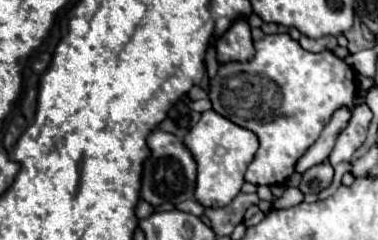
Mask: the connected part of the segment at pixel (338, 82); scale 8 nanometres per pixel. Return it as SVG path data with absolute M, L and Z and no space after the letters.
M288 33L266 35L254 43L254 49L256 53L250 61L230 61L220 65L216 77L210 79L210 101L216 113L258 135L260 147L254 155L254 161L248 165L244 179L254 185L284 185L294 173L298 159L308 151L308 147L314 145L336 107L348 105L354 99L358 87L354 83L352 67L338 59L332 51L310 53L302 49L300 43L294 41Z

